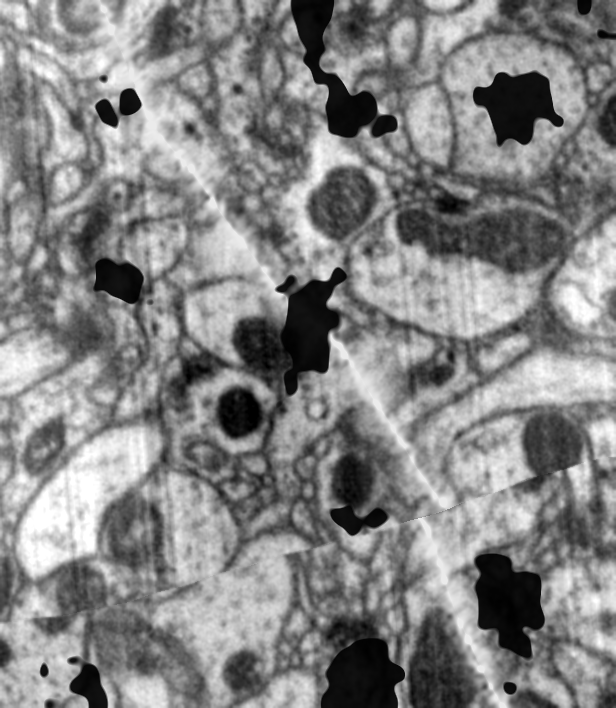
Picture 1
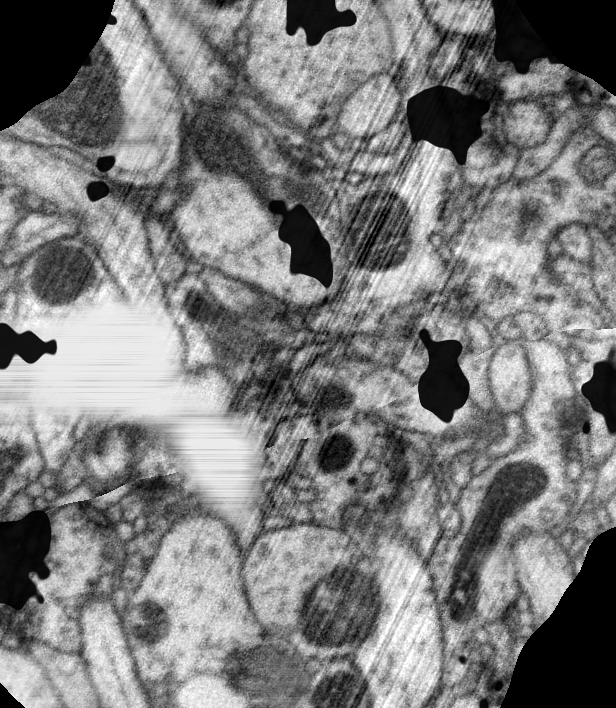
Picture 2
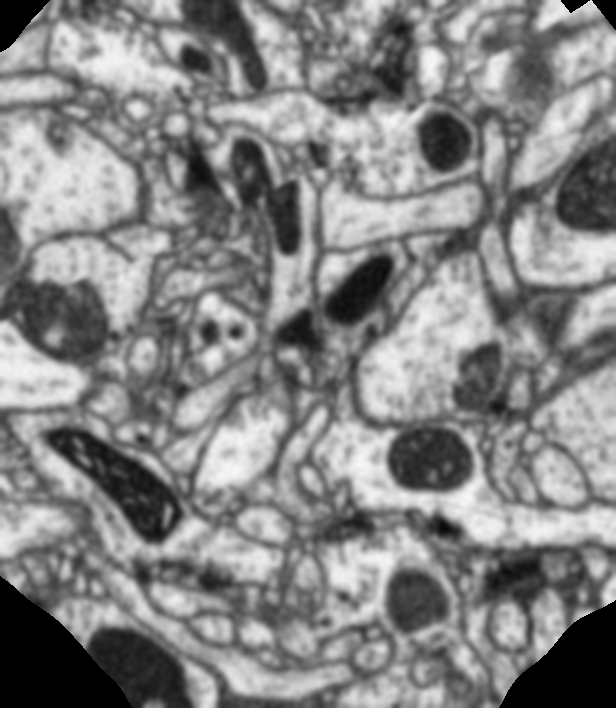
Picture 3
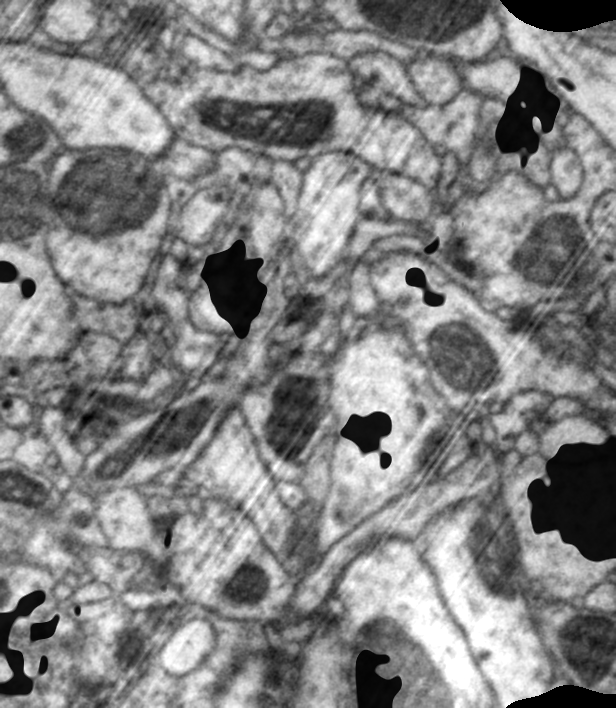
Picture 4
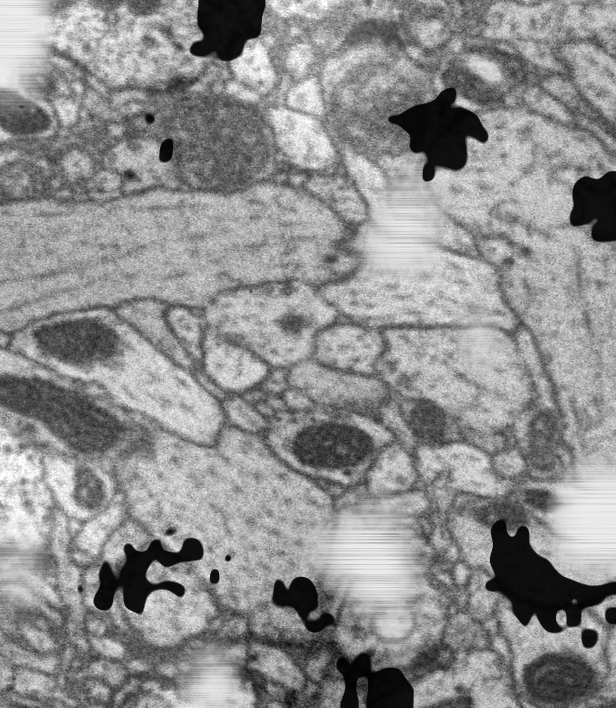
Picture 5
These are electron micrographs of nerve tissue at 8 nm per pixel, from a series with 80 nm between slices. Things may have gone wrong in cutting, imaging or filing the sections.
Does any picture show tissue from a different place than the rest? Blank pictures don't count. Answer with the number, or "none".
5

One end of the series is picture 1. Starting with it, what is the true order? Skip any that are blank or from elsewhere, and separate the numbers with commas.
1, 2, 3, 4

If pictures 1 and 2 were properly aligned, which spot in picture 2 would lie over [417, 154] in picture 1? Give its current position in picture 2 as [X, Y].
[355, 145]

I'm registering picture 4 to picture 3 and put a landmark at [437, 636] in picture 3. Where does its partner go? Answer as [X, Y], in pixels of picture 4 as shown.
[598, 243]

